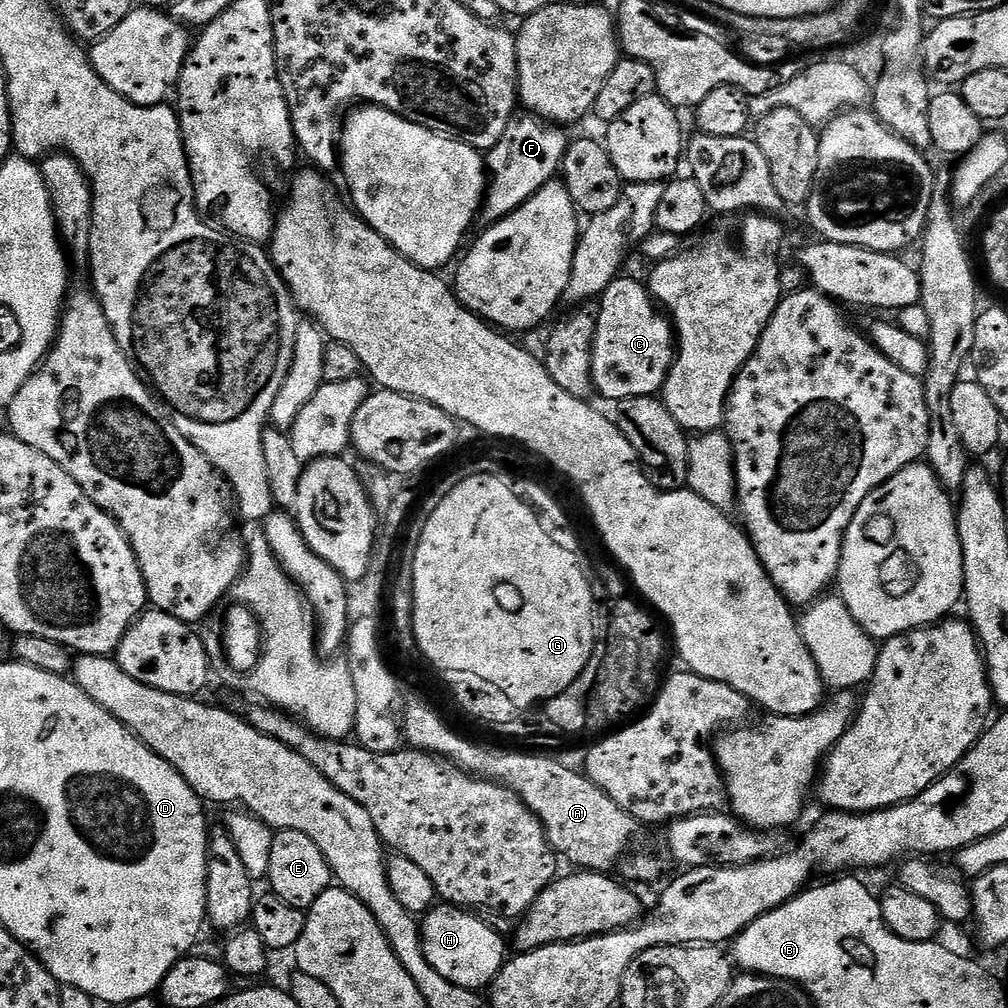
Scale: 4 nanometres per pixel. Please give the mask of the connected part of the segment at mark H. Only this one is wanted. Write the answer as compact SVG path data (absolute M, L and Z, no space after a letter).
M437 903L423 913L420 937L426 954L426 962L430 962L430 966L434 966L434 970L438 970L438 974L442 974L442 978L446 978L446 982L459 988L484 990L491 985L492 979L502 970L506 953L504 953L503 938L486 921L479 920L476 916L479 915L455 904Z

